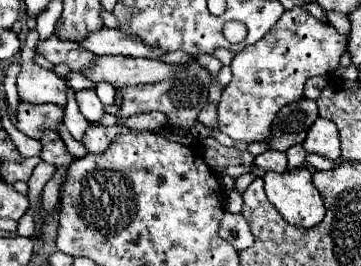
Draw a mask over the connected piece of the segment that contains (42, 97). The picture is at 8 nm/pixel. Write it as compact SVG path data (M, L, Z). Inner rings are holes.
M30 29L22 45L22 71L18 75L18 95L28 103L54 103L66 105L66 83L50 69L34 63L34 45L38 43L38 31Z

